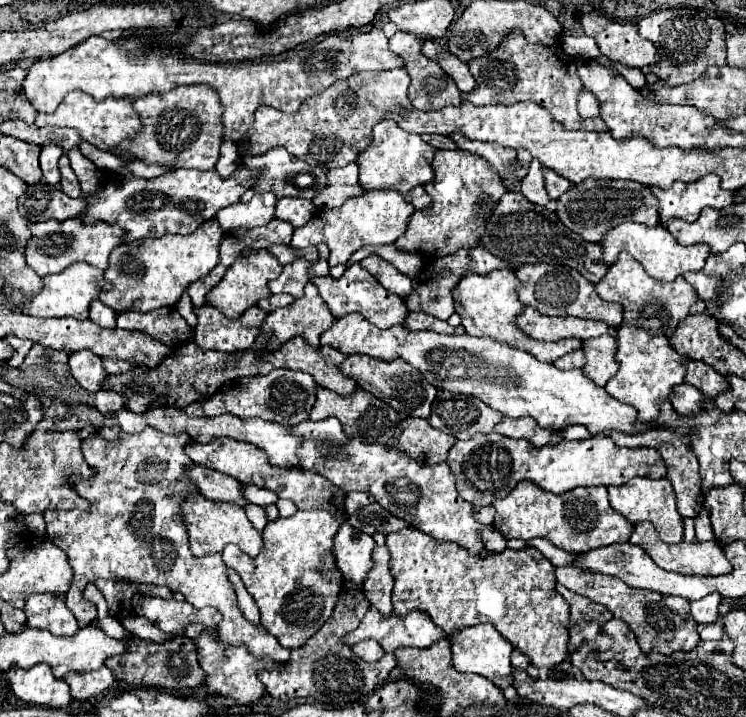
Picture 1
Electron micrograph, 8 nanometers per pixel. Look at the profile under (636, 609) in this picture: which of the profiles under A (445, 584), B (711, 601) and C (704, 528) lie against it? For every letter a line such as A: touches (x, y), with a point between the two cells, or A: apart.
A: touches (555, 575)
B: touches (692, 614)
C: apart

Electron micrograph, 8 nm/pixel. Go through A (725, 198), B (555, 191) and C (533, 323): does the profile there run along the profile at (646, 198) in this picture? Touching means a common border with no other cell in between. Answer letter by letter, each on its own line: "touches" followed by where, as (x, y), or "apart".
A: touches (657, 205)
B: touches (563, 193)
C: apart

